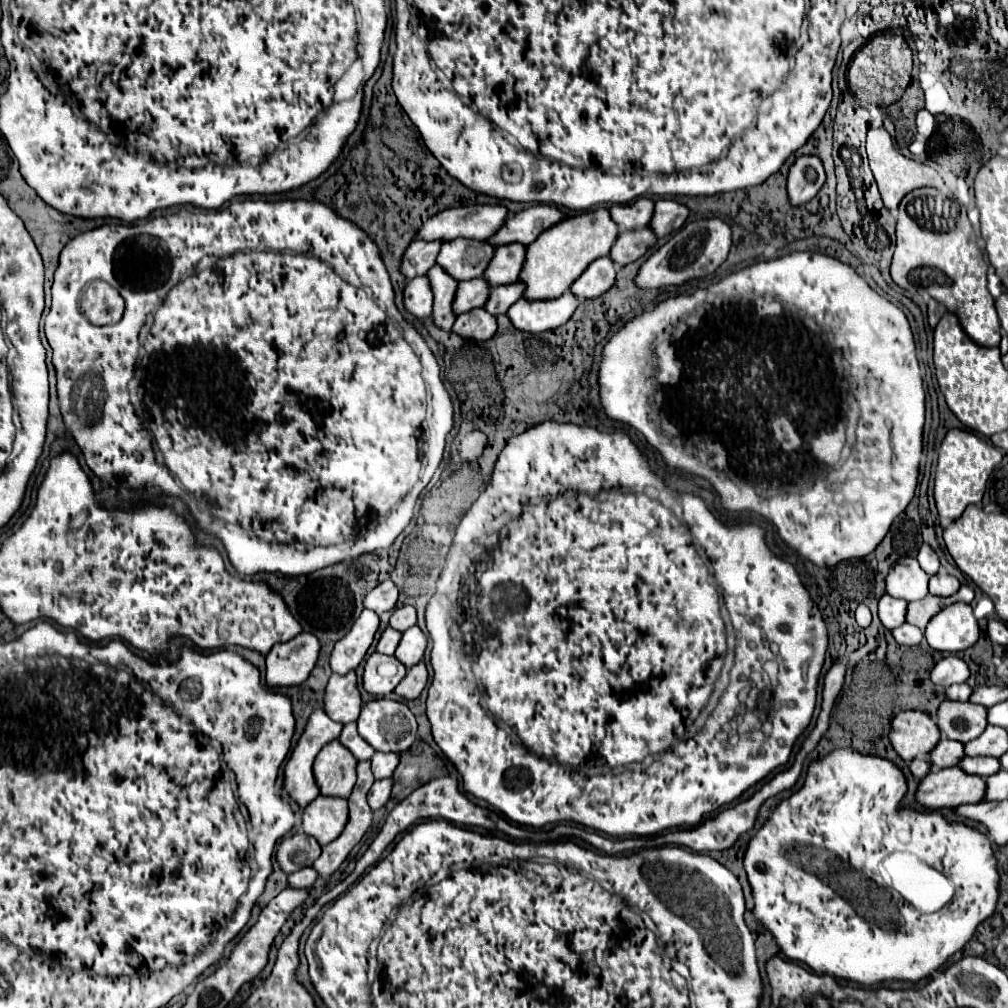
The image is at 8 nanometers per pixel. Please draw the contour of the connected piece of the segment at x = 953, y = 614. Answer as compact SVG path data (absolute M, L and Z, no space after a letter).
M955 603L939 611L925 629L925 639L935 651L957 653L977 643L979 625L971 605Z

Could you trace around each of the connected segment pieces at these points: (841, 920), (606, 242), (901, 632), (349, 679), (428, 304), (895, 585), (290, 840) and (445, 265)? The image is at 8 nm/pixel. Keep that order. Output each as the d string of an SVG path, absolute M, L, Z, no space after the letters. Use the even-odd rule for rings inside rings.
M837 749L837 751L829 753L827 757L823 757L819 761L813 761L809 765L807 779L805 779L803 787L793 797L781 801L781 805L771 813L771 819L749 841L743 863L745 863L745 871L747 871L747 877L749 877L749 883L751 883L751 889L753 889L753 897L755 897L755 919L775 937L777 945L781 947L781 951L789 959L807 963L815 973L829 973L833 977L855 981L855 983L861 983L861 985L867 985L867 987L877 985L877 983L881 983L885 979L919 981L923 977L935 975L937 969L973 937L977 925L981 921L985 921L995 911L997 897L999 897L999 891L997 891L999 873L997 873L997 861L995 861L989 837L985 833L973 829L973 827L963 825L963 823L951 823L951 821L947 821L945 817L941 817L935 811L917 811L913 807L901 807L905 791L907 791L907 783L905 783L903 775L899 773L899 769L891 761L881 759L877 755L861 755L861 753L853 751L853 749ZM895 851L897 853L911 853L911 855L919 857L921 861L925 861L933 869L941 871L949 881L953 881L955 895L951 897L951 901L945 907L941 907L939 911L935 911L935 913L921 913L913 905L909 907L909 903L893 887L889 887L885 883L881 873L867 873L867 871L879 871L879 867L873 869L873 867L867 867L863 863L867 863L867 861L871 863L875 859L875 865L881 865L883 859L885 859L885 853L895 853Z
M603 207L567 217L557 225L545 229L533 243L525 247L525 263L519 275L519 281L525 285L523 299L545 301L563 295L571 287L571 283L589 267L591 261L609 255L615 239L617 225L611 221L609 211Z
M903 623L901 627L893 629L891 633L893 633L893 637L899 645L909 645L911 647L911 645L919 645L923 641L923 631L915 625L909 625L909 623Z
M355 671L347 675L331 675L327 687L325 687L325 697L323 697L323 709L325 713L337 721L337 723L351 723L359 719L361 711L361 695L357 689L357 677Z
M425 275L413 279L405 285L403 305L417 319L425 319L425 317L431 315L433 293L431 293L431 287L429 287L429 279Z
M901 557L887 573L887 593L897 599L917 601L927 595L929 575L919 567L917 559Z
M295 833L281 841L277 849L277 863L287 875L291 875L303 867L311 867L319 853L321 847L315 839L307 837L305 833Z
M453 239L441 245L437 265L441 265L447 275L453 275L453 279L469 281L483 275L493 251L495 249L485 241Z

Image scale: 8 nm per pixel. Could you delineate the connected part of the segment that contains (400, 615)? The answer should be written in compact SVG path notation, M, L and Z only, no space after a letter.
M411 605L395 609L393 615L391 615L391 619L389 619L389 627L393 627L399 633L403 633L409 627L413 627L415 623L417 623L417 615L415 615L415 609Z

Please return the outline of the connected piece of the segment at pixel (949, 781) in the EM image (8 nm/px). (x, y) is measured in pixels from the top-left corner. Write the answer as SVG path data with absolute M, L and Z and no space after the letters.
M959 767L929 771L919 781L915 801L925 809L953 809L963 803L977 803L985 795L985 781L965 775Z

